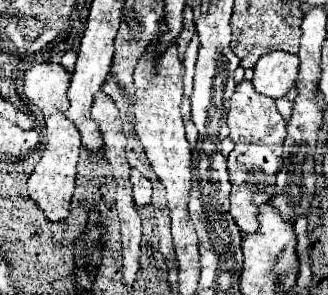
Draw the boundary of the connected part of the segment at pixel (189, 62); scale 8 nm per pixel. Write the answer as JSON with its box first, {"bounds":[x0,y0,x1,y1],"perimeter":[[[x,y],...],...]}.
{"bounds":[183,33,200,98],"perimeter":[[[195,33],[192,40],[188,44],[183,62],[185,68],[183,77],[184,95],[188,98],[192,95],[193,92],[193,78],[195,74],[198,49],[200,46],[200,41],[198,39],[198,34]]]}

